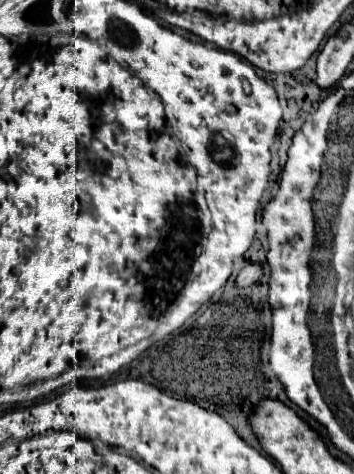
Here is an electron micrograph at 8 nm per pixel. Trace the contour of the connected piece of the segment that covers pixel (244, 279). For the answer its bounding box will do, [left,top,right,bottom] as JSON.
[236,264,262,288]

